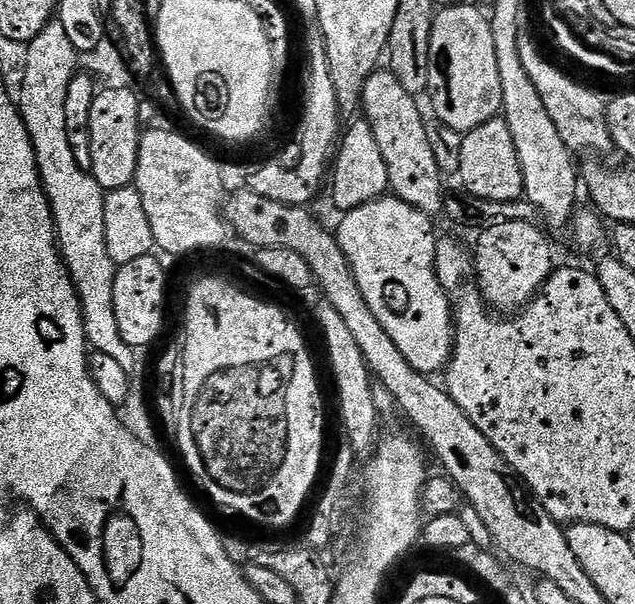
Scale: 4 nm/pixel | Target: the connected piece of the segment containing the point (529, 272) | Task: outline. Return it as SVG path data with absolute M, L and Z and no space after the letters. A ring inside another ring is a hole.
M512 221L511 223L498 223L495 227L487 227L480 230L476 234L477 237L477 254L474 252L471 257L471 265L475 270L475 277L477 273L477 281L475 281L476 288L481 290L481 298L485 300L486 305L493 311L520 311L541 292L541 288L545 286L545 280L553 273L555 262L553 262L553 249L549 246L549 241L536 229L536 224L533 221Z

